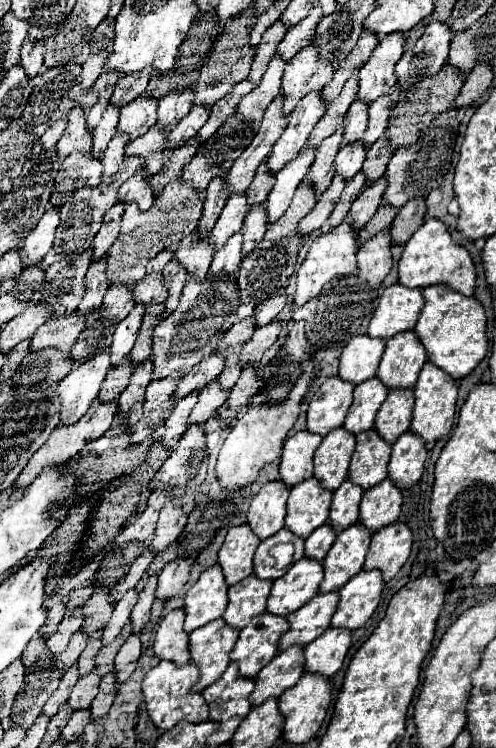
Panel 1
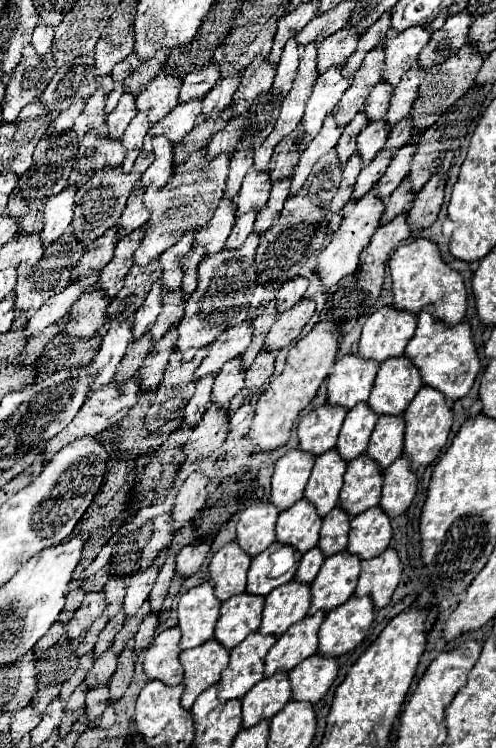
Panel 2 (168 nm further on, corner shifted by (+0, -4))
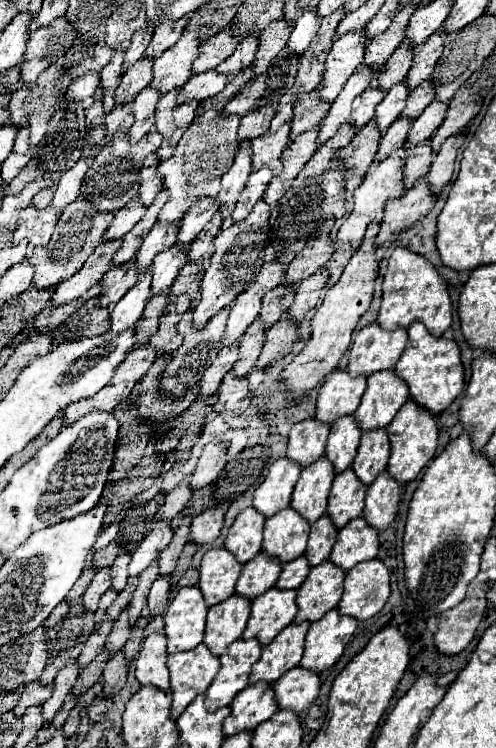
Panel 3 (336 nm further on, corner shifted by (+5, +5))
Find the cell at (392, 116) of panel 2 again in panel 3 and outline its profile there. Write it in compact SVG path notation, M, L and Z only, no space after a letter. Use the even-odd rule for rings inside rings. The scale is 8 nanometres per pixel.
M440 30L436 34L432 34L414 54L414 64L406 76L406 84L408 88L416 88L420 82L428 80L434 72L434 66L438 62L438 58L442 56L444 50L444 42L446 42L446 34Z

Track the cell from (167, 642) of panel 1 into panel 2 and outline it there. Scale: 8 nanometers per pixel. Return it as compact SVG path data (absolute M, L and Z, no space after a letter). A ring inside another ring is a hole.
M179 627L165 629L153 639L143 659L143 669L149 679L161 679L167 685L179 685L183 681L183 667L179 663L179 639Z

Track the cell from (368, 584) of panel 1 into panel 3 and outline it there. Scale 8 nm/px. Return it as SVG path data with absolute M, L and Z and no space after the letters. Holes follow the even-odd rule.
M330 610L320 622L316 622L316 626L310 626L300 666L316 674L328 670L342 656L356 626L358 622L354 618L342 616L338 610Z

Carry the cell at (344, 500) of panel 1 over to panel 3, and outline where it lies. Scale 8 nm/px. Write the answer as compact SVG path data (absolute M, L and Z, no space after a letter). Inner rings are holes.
M322 516L318 522L312 524L308 548L306 548L306 560L310 566L318 566L324 560L328 560L332 546L336 542L336 536L338 536L338 530L334 528L328 516Z

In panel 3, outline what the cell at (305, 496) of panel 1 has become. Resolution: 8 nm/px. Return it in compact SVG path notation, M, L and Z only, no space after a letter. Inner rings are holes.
M290 508L280 510L266 520L262 552L266 556L278 558L280 562L292 562L306 550L310 524L300 518L300 514Z

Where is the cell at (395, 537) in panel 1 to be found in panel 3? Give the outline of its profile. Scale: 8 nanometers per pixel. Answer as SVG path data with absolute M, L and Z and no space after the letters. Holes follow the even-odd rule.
M368 560L346 572L344 596L338 612L356 618L358 622L376 616L390 596L390 574L380 560Z

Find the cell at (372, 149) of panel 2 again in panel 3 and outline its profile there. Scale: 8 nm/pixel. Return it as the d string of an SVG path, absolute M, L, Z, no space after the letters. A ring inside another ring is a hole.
M398 82L396 86L390 88L390 92L386 94L386 98L380 102L380 106L376 108L376 116L374 120L378 122L380 132L384 134L388 130L388 126L402 114L404 106L406 106L406 98L408 98L408 86L404 82Z

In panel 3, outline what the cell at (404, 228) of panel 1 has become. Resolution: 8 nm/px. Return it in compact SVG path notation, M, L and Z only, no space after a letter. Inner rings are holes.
M466 132L452 134L450 138L446 138L446 142L440 146L440 152L434 156L432 168L426 176L434 194L442 192L442 188L450 182L452 172L454 172L454 160L456 160L458 148L462 148L464 144L464 138L466 138Z

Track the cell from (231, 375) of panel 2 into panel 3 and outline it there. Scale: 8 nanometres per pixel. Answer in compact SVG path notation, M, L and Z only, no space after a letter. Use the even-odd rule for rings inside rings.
M254 320L248 330L244 332L244 336L240 338L240 360L236 362L236 366L232 370L236 370L236 374L244 374L248 376L264 348L266 342L266 328L262 320Z

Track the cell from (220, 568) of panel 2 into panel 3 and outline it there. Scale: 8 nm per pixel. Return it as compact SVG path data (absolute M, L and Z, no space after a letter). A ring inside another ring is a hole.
M216 548L204 554L198 588L204 594L206 606L216 606L234 594L240 570L242 566L236 562L236 558L232 558L232 554L228 554L228 550Z

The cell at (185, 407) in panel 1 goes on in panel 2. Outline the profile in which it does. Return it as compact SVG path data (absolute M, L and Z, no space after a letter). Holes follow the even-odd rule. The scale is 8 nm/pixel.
M205 375L205 377L201 377L201 379L197 381L195 393L193 393L193 397L189 399L189 403L187 403L185 411L183 411L183 423L185 423L185 425L195 427L195 425L201 421L203 413L205 413L207 407L209 407L209 395L211 395L213 379L215 379L215 375Z

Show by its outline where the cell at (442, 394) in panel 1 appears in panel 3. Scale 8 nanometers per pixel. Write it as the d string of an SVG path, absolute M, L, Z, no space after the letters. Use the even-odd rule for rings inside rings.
M406 402L398 414L394 416L394 420L390 422L390 426L386 428L388 438L390 438L390 460L388 460L388 474L406 484L418 478L418 474L422 472L422 468L434 458L436 448L438 448L438 426L436 426L436 418L428 418L428 414L420 414L420 410L416 410L416 406L412 406L412 402Z

